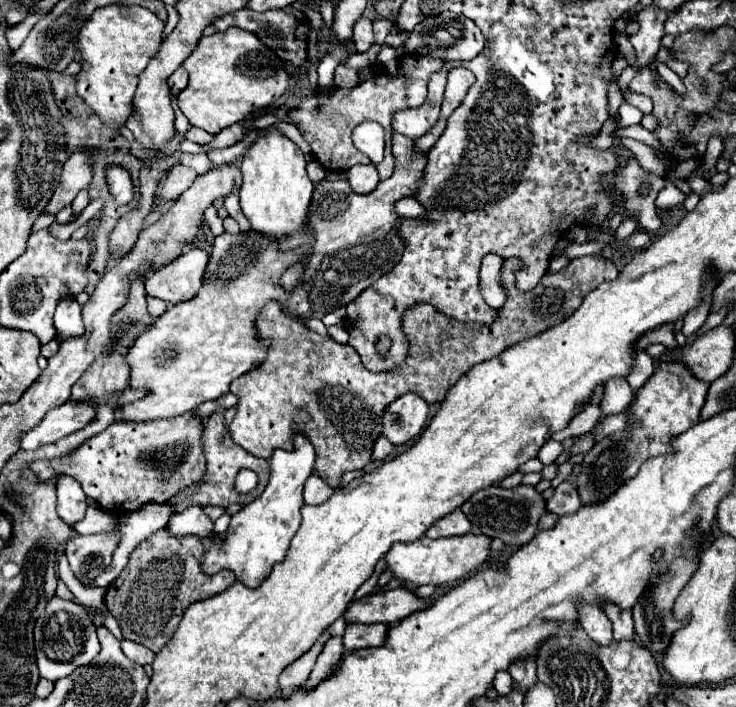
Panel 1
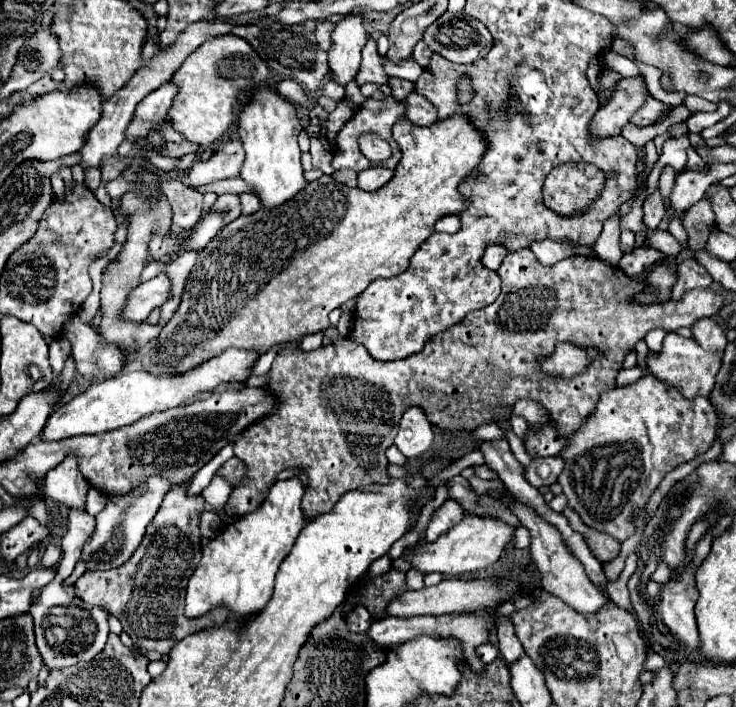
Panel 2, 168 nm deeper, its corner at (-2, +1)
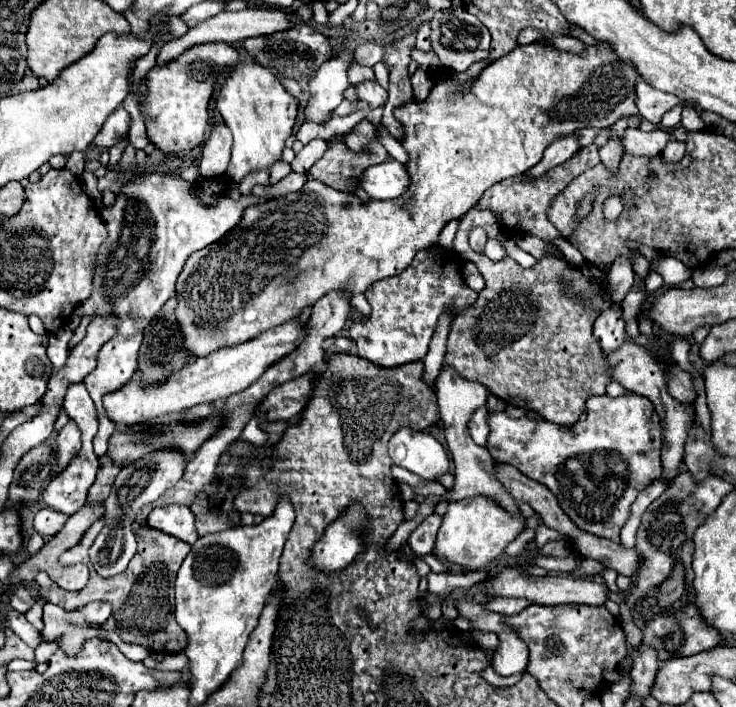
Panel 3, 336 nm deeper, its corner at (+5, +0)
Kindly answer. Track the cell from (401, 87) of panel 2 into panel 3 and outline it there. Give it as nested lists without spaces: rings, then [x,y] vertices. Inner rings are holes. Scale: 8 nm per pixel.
[[[596,42],[596,44],[586,44],[584,54],[574,54],[574,52],[566,52],[566,50],[558,50],[556,46],[548,44],[528,44],[528,46],[516,46],[510,54],[498,58],[496,62],[490,62],[486,68],[482,68],[482,72],[474,78],[474,82],[464,88],[462,84],[458,84],[456,80],[440,80],[430,96],[426,98],[426,102],[410,102],[406,106],[400,106],[398,110],[394,110],[394,114],[398,114],[398,120],[402,122],[404,130],[406,130],[406,138],[402,140],[402,146],[406,148],[406,152],[410,154],[410,162],[408,162],[408,170],[410,176],[414,178],[414,182],[410,184],[410,190],[396,200],[370,200],[370,202],[362,202],[356,194],[342,194],[338,190],[330,190],[328,186],[322,186],[318,180],[308,178],[308,182],[302,186],[300,192],[294,194],[286,194],[280,196],[276,200],[264,202],[260,206],[252,206],[250,210],[246,210],[246,214],[242,216],[242,222],[230,230],[230,234],[226,234],[226,238],[222,238],[222,242],[214,242],[198,252],[194,252],[188,260],[184,270],[178,276],[176,282],[176,298],[178,298],[178,322],[182,326],[184,338],[186,338],[186,348],[192,352],[192,356],[206,356],[214,350],[220,350],[224,346],[234,346],[234,344],[242,344],[246,340],[256,338],[258,334],[262,334],[264,330],[270,330],[274,326],[284,324],[286,320],[298,318],[302,308],[306,306],[314,306],[314,302],[318,298],[322,298],[322,294],[328,294],[330,290],[350,290],[352,294],[364,292],[370,284],[388,278],[388,276],[396,276],[400,274],[416,256],[418,250],[424,250],[428,246],[436,246],[438,244],[438,234],[442,232],[442,228],[450,222],[450,220],[460,220],[470,208],[474,208],[478,204],[478,200],[482,198],[482,194],[494,186],[496,182],[504,180],[504,178],[512,178],[512,176],[522,176],[528,168],[532,168],[534,164],[540,162],[544,150],[562,136],[574,134],[582,128],[610,128],[614,126],[614,122],[618,122],[624,116],[632,116],[638,114],[636,108],[636,80],[638,74],[634,70],[632,64],[624,62],[614,48],[608,42]]]

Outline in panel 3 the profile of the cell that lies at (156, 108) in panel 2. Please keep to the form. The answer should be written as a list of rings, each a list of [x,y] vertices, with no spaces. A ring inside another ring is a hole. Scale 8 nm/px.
[[[120,106],[114,114],[110,114],[110,118],[102,126],[102,130],[96,134],[94,144],[108,150],[114,144],[118,144],[122,138],[126,138],[128,128],[130,128],[130,114]]]

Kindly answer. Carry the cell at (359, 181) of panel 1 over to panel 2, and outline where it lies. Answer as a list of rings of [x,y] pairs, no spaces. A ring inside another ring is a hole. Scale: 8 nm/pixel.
[[[385,167],[363,169],[359,173],[359,189],[363,189],[363,191],[375,191],[375,189],[383,187],[391,177],[393,177],[393,171],[385,169]]]

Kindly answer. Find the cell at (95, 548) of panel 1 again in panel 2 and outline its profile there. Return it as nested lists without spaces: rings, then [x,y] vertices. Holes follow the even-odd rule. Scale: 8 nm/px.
[[[149,477],[145,479],[143,485],[139,485],[135,491],[127,493],[125,497],[109,497],[107,499],[107,507],[97,513],[97,529],[91,535],[91,541],[87,541],[81,549],[81,561],[85,561],[87,569],[113,569],[117,565],[123,565],[133,551],[137,549],[137,545],[143,539],[145,527],[149,525],[149,521],[155,517],[157,509],[161,507],[161,501],[165,497],[165,493],[171,489],[169,481],[165,477]]]

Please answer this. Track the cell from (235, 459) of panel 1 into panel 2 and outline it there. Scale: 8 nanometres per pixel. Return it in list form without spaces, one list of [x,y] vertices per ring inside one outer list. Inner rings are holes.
[[[231,457],[227,463],[221,465],[221,469],[217,471],[225,481],[229,481],[233,487],[241,485],[247,477],[247,469],[245,469],[245,463],[241,463],[239,457]]]

